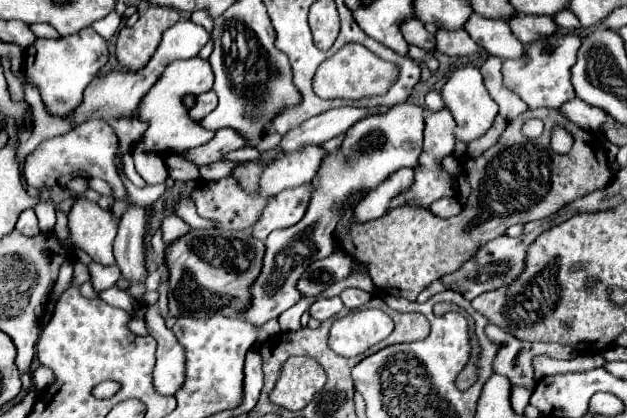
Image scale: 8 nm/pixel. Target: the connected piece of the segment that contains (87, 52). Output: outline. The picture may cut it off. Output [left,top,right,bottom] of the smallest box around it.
[26,28,108,116]

